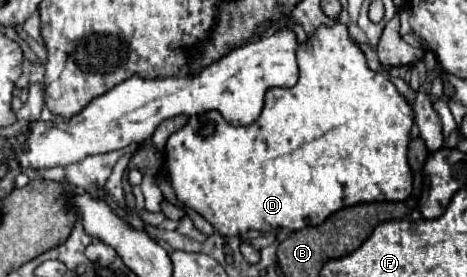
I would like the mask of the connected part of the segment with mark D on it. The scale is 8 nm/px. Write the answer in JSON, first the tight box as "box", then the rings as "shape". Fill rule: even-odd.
{"box":[165,23,415,237],"shape":[[[335,23],[331,27],[321,25],[315,29],[315,33],[305,41],[305,47],[297,47],[297,65],[299,65],[299,81],[295,87],[289,89],[269,89],[265,97],[265,107],[261,117],[245,127],[233,127],[229,125],[217,111],[209,111],[201,117],[191,117],[189,123],[173,133],[167,141],[165,149],[165,173],[171,179],[171,185],[177,193],[177,199],[201,213],[209,223],[215,227],[217,233],[233,237],[233,235],[243,235],[249,229],[255,231],[273,231],[273,229],[289,229],[289,231],[299,231],[309,225],[321,225],[331,213],[357,205],[357,203],[369,203],[369,201],[405,201],[411,195],[411,169],[408,163],[408,147],[411,141],[411,127],[415,121],[415,111],[411,103],[397,91],[397,87],[385,79],[381,73],[375,73],[367,67],[367,59],[359,45],[351,39],[349,29],[345,23]],[[203,123],[215,123],[215,131],[209,137],[203,137],[199,133],[199,127]]]}

